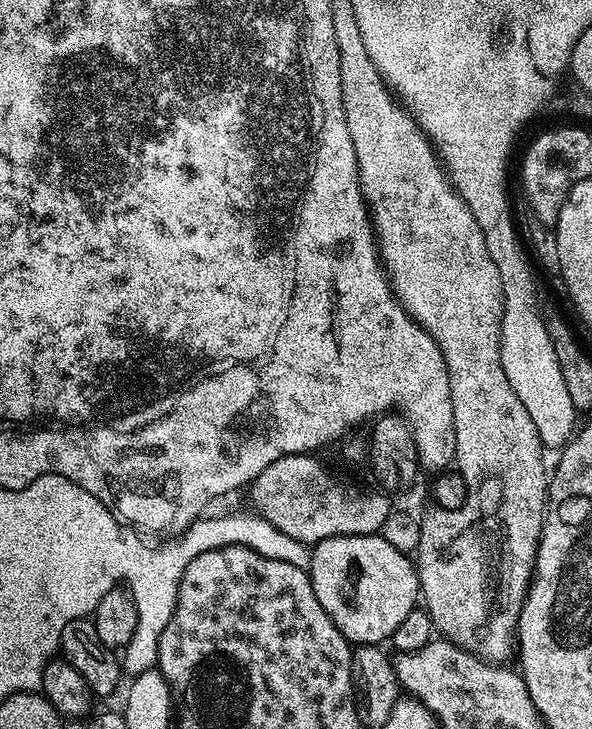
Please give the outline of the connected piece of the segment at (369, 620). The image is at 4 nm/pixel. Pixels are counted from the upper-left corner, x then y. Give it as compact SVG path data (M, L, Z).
M380 534L320 540L311 549L306 571L312 578L318 602L322 602L322 610L326 610L338 631L356 646L383 645L420 600L415 563Z

